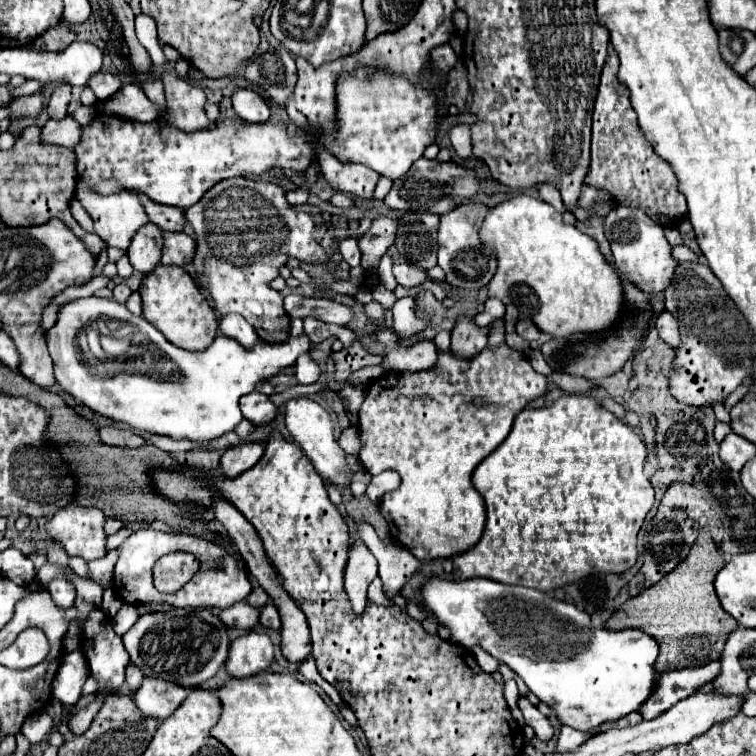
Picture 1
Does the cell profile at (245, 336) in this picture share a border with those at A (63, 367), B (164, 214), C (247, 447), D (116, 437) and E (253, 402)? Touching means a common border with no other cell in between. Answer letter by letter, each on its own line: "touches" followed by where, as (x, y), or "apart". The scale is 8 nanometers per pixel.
A: touches (238, 341)
B: apart
C: apart
D: apart
E: apart

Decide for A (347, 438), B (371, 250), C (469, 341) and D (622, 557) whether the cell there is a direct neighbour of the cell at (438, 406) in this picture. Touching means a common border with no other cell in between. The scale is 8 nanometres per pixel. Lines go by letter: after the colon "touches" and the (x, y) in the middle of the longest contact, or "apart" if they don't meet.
A: touches (359, 439)
B: apart
C: touches (465, 358)
D: touches (479, 492)

